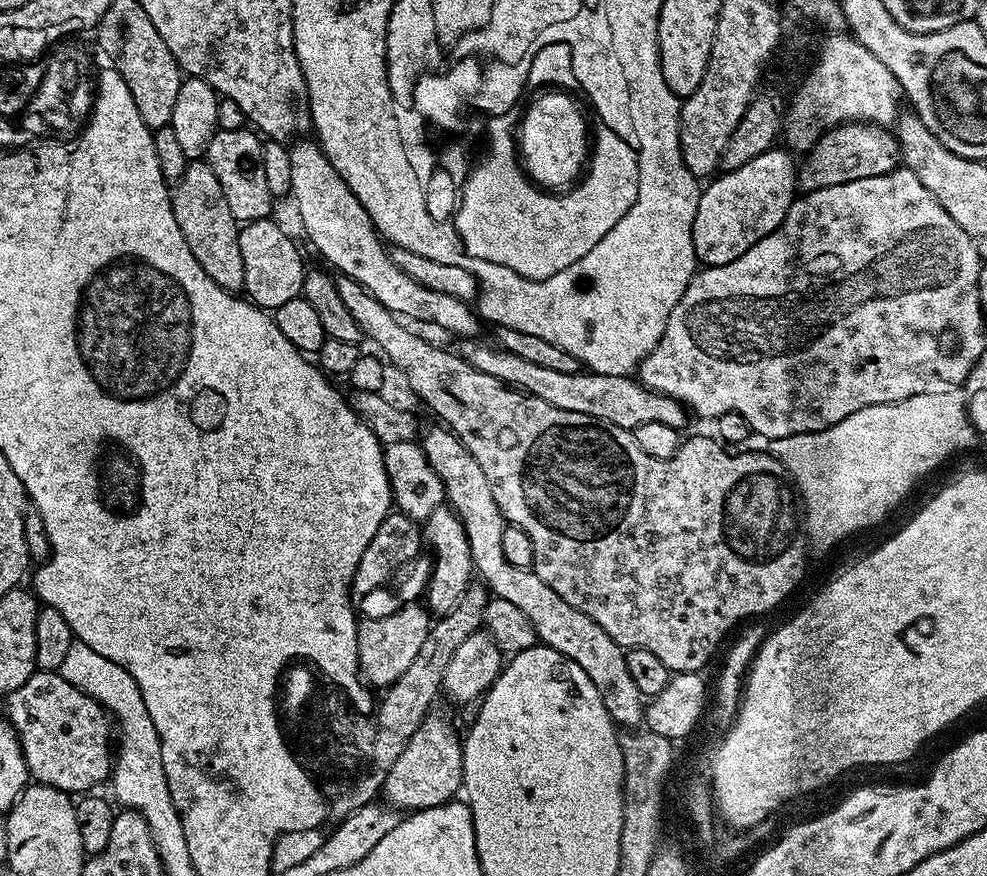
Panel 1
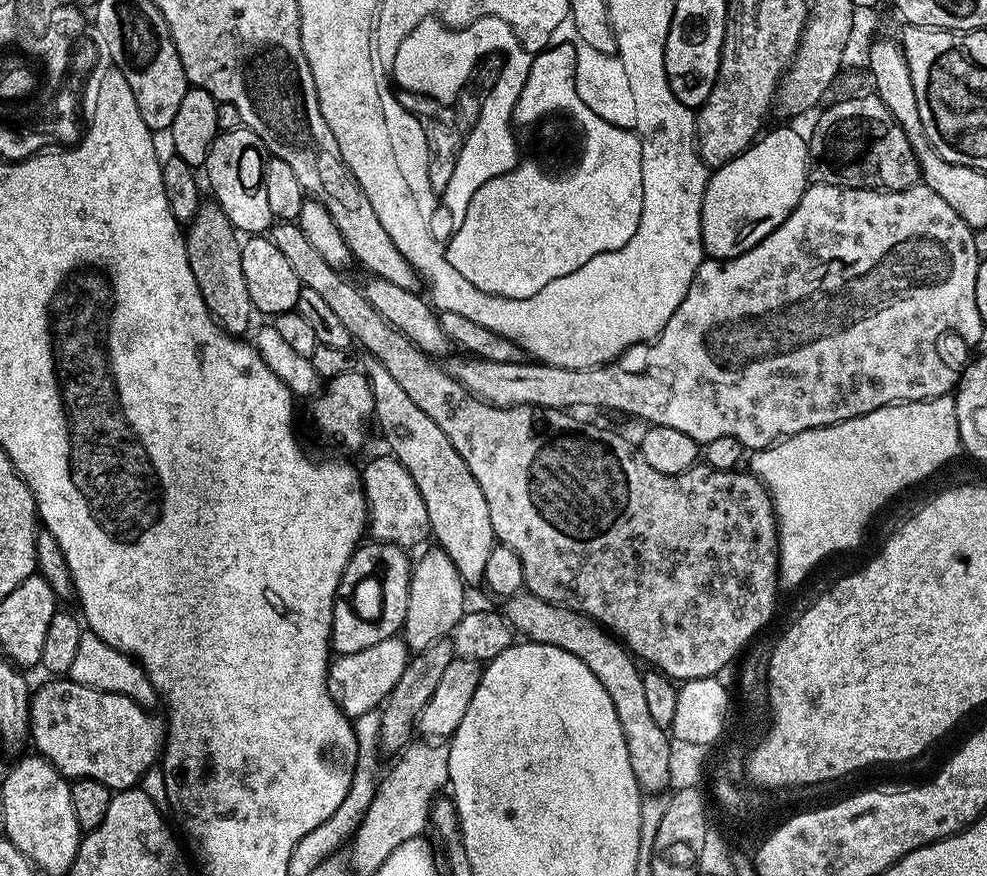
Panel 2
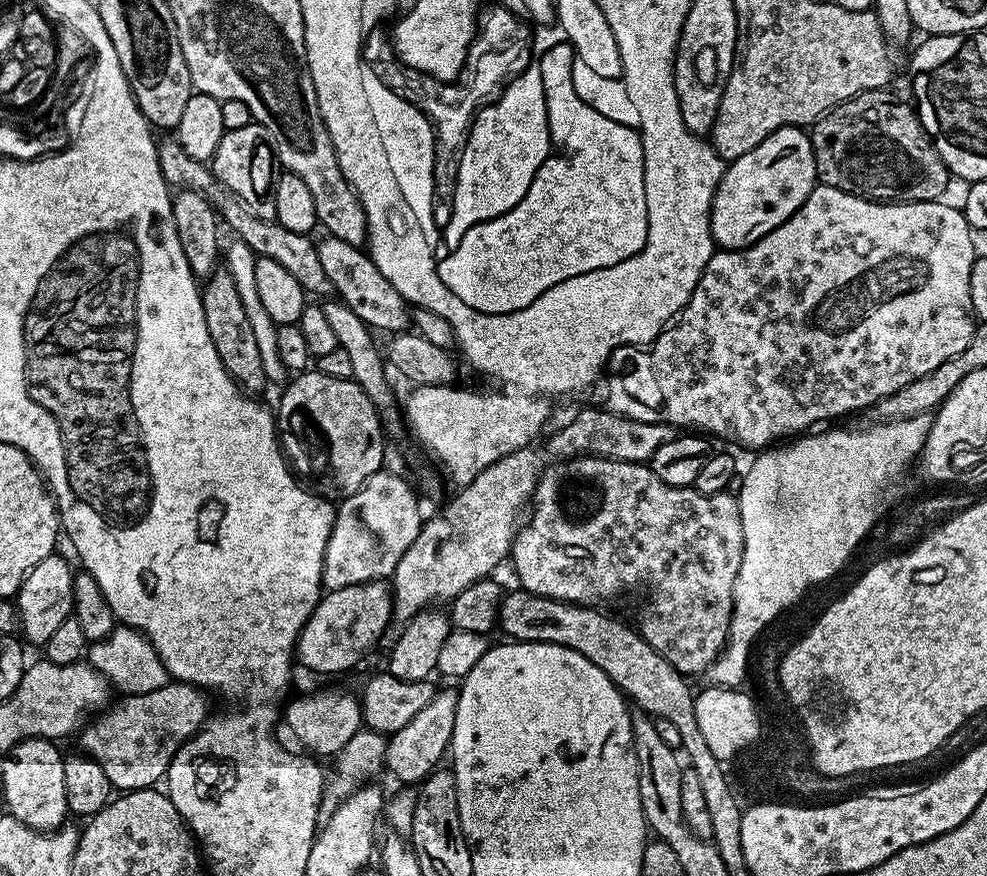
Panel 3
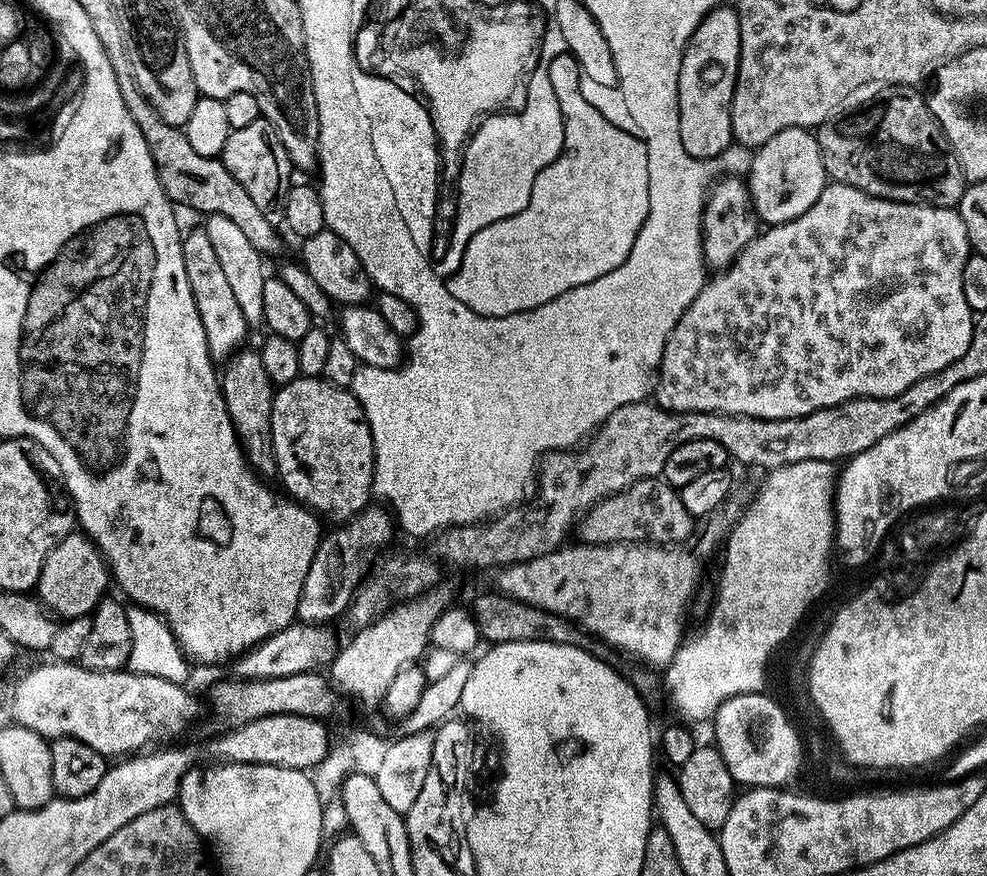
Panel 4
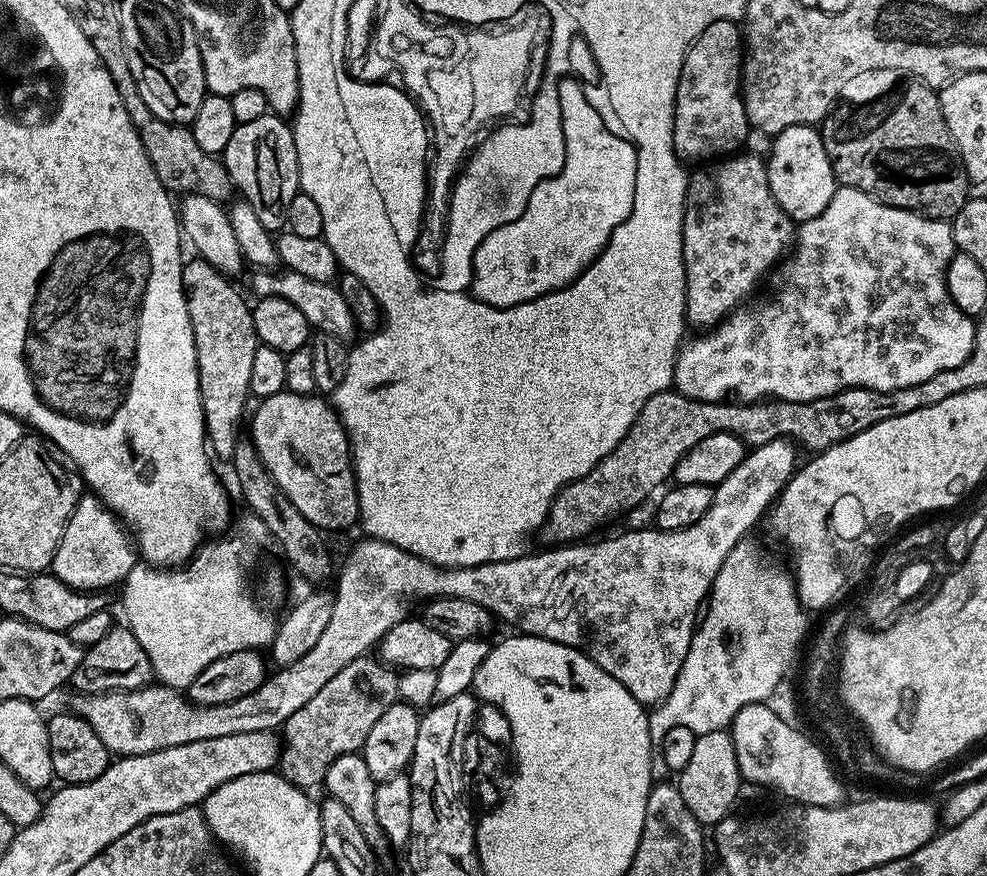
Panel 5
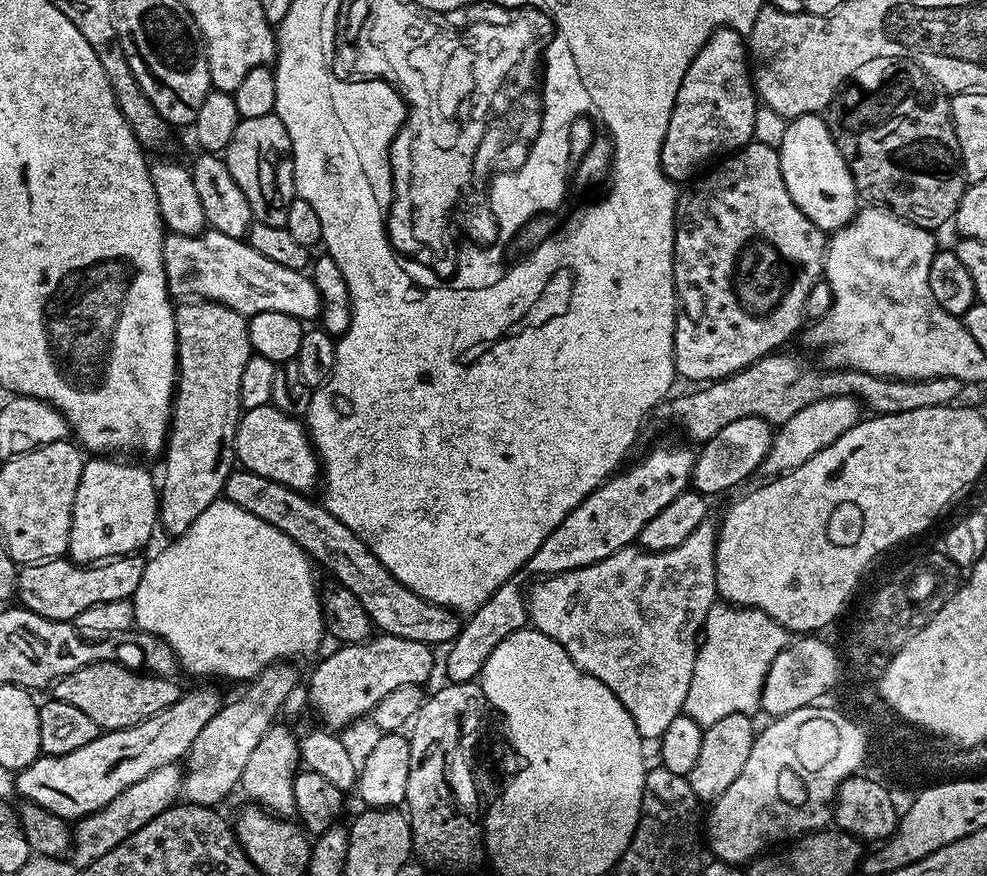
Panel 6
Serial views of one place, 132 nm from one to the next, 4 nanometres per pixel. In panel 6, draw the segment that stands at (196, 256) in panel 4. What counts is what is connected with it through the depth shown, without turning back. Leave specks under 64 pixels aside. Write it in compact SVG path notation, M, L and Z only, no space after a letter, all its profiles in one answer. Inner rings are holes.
M195 298L189 299L187 302L177 303L175 310L176 387L172 402L172 422L168 429L168 443L162 453L162 459L164 459L164 484L162 480L158 488L158 524L161 529L165 528L170 534L169 537L172 538L182 535L186 530L190 530L190 526L194 526L194 521L198 519L198 514L202 514L202 510L206 510L206 506L210 506L210 502L221 499L226 486L226 478L234 471L234 465L237 463L236 435L238 434L238 426L242 415L238 390L242 379L242 369L245 368L246 362L254 354L248 337L248 321L242 313L230 310L221 304L216 304L213 300L198 300Z

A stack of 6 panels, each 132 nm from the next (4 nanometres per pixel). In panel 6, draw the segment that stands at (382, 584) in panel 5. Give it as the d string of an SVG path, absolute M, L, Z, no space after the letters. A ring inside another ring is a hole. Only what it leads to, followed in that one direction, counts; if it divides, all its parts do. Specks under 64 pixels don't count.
M853 396L824 398L806 406L806 410L798 410L798 414L794 414L794 418L790 418L775 429L772 445L762 465L763 475L766 474L765 477L771 478L794 471L798 466L802 466L802 462L814 458L814 454L818 454L818 450L826 450L826 446L830 446L830 442L842 438L842 434L846 434L846 430L850 430L855 424L860 423L861 419L862 405ZM705 522L686 538L686 542L674 546L674 550L650 552L639 546L629 546L610 554L610 558L602 558L602 562L537 579L527 593L531 627L558 642L583 672L614 690L614 698L626 706L645 742L659 741L660 736L666 734L666 726L682 715L686 694L690 694L690 678L694 678L696 649L706 614L718 600L717 535L717 525Z

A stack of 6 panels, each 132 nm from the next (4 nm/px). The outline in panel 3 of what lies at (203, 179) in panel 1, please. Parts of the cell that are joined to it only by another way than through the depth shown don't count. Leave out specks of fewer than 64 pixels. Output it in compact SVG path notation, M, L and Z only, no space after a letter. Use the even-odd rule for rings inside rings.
M217 270L203 281L200 301L206 314L206 330L210 330L210 338L214 342L214 350L218 350L218 358L222 358L222 366L232 376L233 382L249 394L260 394L270 377L262 368L262 357L258 350L258 342L254 342L254 329L246 319L246 310L242 306L242 297L234 286L234 278L226 270Z

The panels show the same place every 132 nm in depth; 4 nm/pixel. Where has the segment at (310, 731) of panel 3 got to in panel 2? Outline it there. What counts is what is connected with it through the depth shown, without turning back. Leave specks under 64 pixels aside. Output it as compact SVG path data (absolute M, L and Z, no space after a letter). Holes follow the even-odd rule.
M399 635L386 638L386 642L377 642L367 650L358 650L358 654L336 656L328 665L330 692L339 709L349 718L366 714L366 710L380 708L389 694L398 686L402 670L406 670L410 653L408 644Z

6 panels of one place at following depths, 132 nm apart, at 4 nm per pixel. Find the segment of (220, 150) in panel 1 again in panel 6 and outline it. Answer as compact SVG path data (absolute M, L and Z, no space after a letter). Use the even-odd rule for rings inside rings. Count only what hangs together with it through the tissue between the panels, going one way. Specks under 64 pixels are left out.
M274 114L241 120L238 130L234 130L234 138L230 138L230 146L222 155L230 174L234 174L234 182L242 186L253 217L266 226L283 228L290 202L297 199L292 147L286 126L282 126Z

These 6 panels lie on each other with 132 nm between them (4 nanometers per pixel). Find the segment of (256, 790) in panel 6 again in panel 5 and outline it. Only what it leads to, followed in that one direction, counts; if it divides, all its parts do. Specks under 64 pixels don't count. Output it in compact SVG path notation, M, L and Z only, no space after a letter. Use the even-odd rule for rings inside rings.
M372 654L360 656L334 674L334 678L330 678L330 682L326 682L326 686L302 706L302 710L286 718L278 765L280 775L305 790L312 790L315 784L323 785L334 760L348 753L359 753L374 722L386 714L389 706L397 703L399 681L399 675Z

